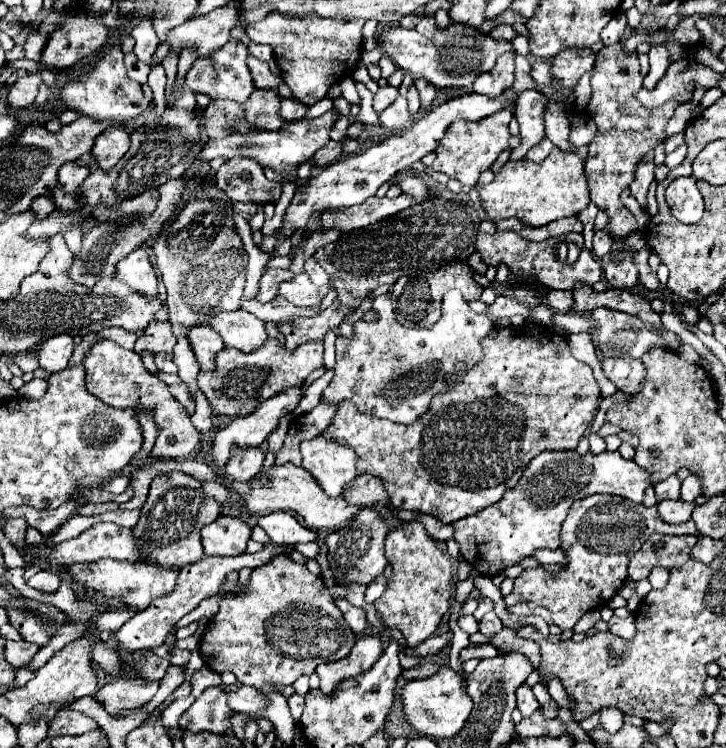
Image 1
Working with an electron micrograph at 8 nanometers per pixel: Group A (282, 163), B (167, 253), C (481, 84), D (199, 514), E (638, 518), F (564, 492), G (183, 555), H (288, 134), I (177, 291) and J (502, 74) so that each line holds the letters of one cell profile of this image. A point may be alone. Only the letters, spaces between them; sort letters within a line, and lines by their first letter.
A H
B I
C J
D G
E
F

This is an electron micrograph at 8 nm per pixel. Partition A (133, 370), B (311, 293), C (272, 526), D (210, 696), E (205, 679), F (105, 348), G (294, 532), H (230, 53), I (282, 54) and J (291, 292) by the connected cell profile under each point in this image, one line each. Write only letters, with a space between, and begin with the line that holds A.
A F
B J
C G
D
E
H
I

